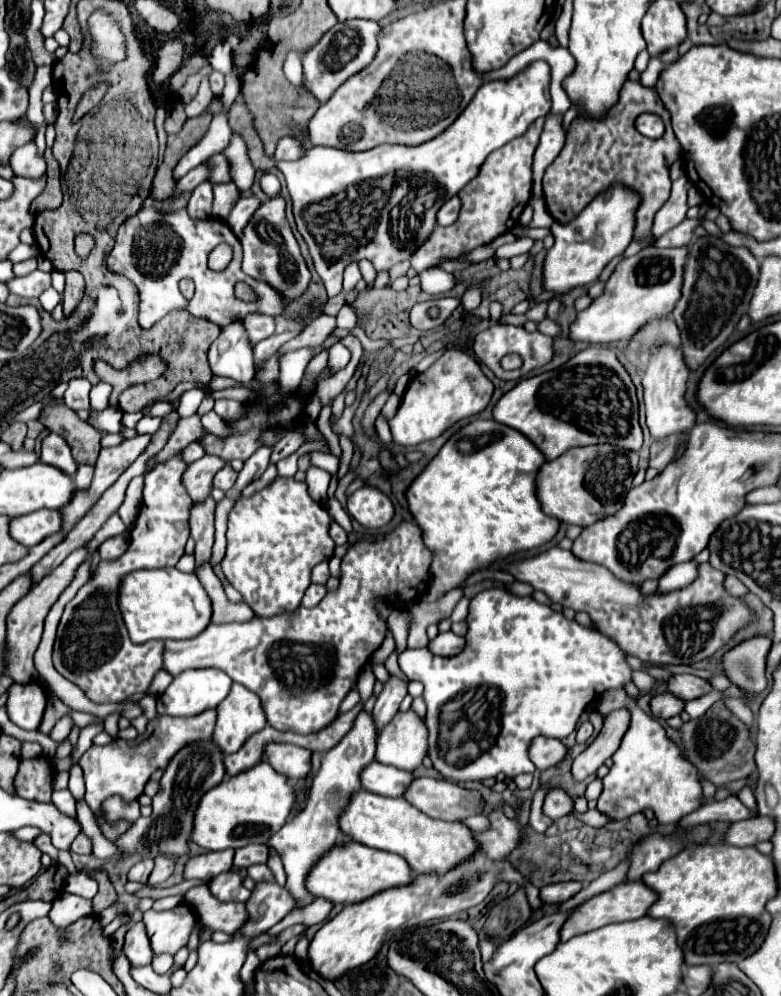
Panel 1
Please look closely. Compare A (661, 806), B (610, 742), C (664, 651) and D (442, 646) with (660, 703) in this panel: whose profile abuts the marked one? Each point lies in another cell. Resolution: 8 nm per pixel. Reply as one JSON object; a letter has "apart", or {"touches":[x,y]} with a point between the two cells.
{"A":{"touches":[655,717]},"B":"apart","C":"apart","D":"apart"}

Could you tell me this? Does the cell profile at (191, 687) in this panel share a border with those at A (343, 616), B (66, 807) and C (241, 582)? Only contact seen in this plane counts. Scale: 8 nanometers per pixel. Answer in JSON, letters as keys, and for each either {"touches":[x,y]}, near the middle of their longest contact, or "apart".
{"A":{"touches":[208,667]},"B":"apart","C":"apart"}

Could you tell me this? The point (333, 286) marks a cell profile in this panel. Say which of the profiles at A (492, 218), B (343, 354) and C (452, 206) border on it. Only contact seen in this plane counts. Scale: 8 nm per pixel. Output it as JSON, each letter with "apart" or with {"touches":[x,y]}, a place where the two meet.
{"A":{"touches":[494,150]},"B":"apart","C":{"touches":[440,207]}}

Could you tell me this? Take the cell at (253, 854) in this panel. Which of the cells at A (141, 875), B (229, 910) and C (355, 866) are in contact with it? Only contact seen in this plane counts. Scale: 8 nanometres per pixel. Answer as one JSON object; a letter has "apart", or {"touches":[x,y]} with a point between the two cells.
{"A":"apart","B":"apart","C":"apart"}

